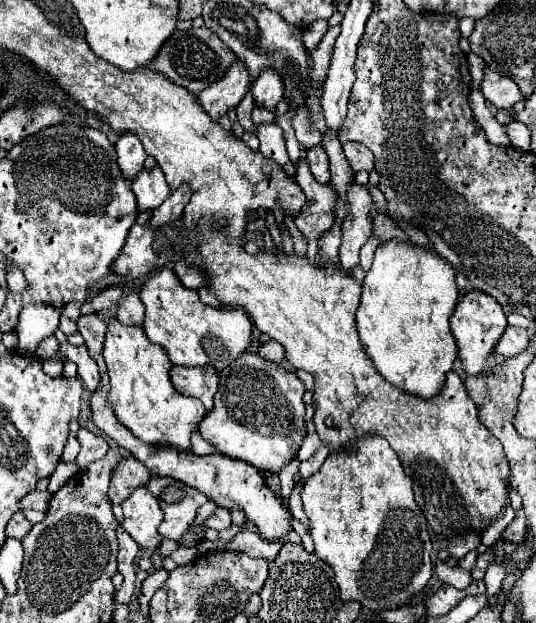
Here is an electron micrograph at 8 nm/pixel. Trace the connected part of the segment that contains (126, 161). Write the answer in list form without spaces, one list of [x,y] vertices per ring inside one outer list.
[[[122,133],[116,143],[116,153],[118,153],[118,165],[124,179],[134,181],[136,175],[144,169],[146,153],[142,149],[142,143],[134,137],[134,133]]]

